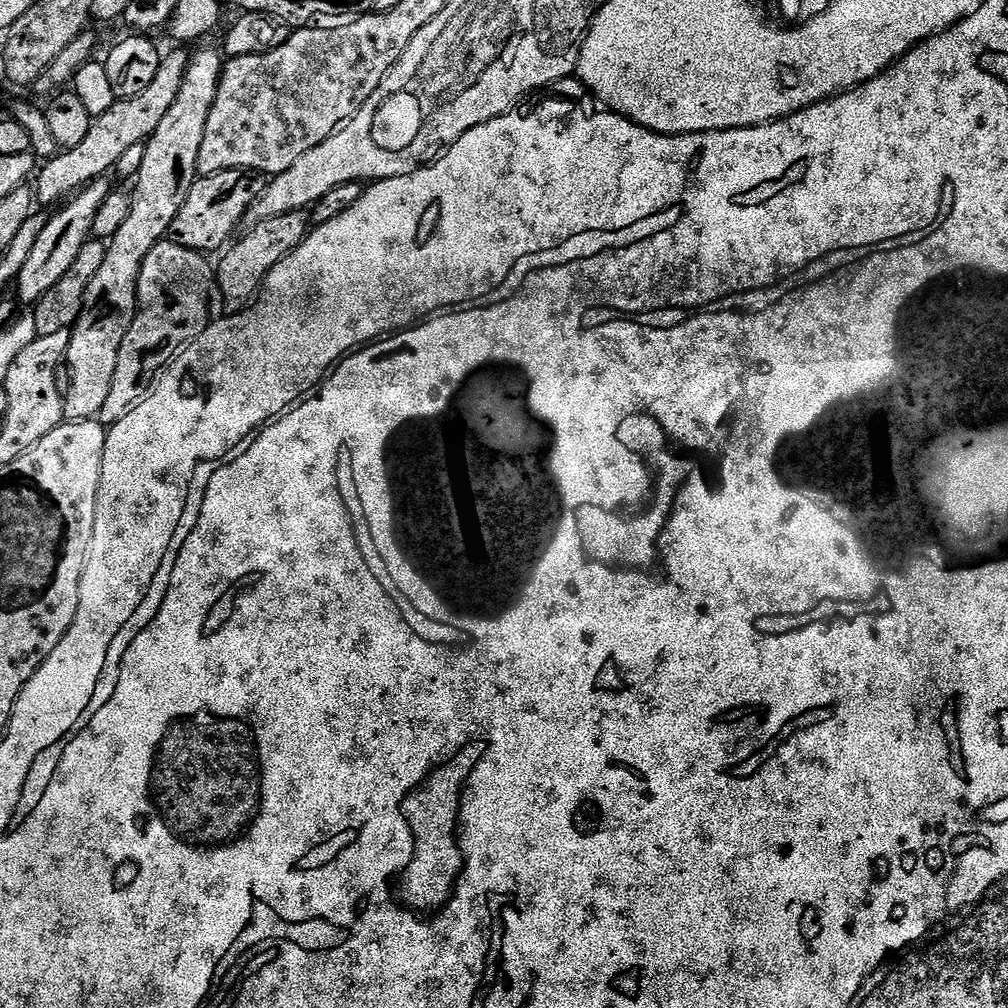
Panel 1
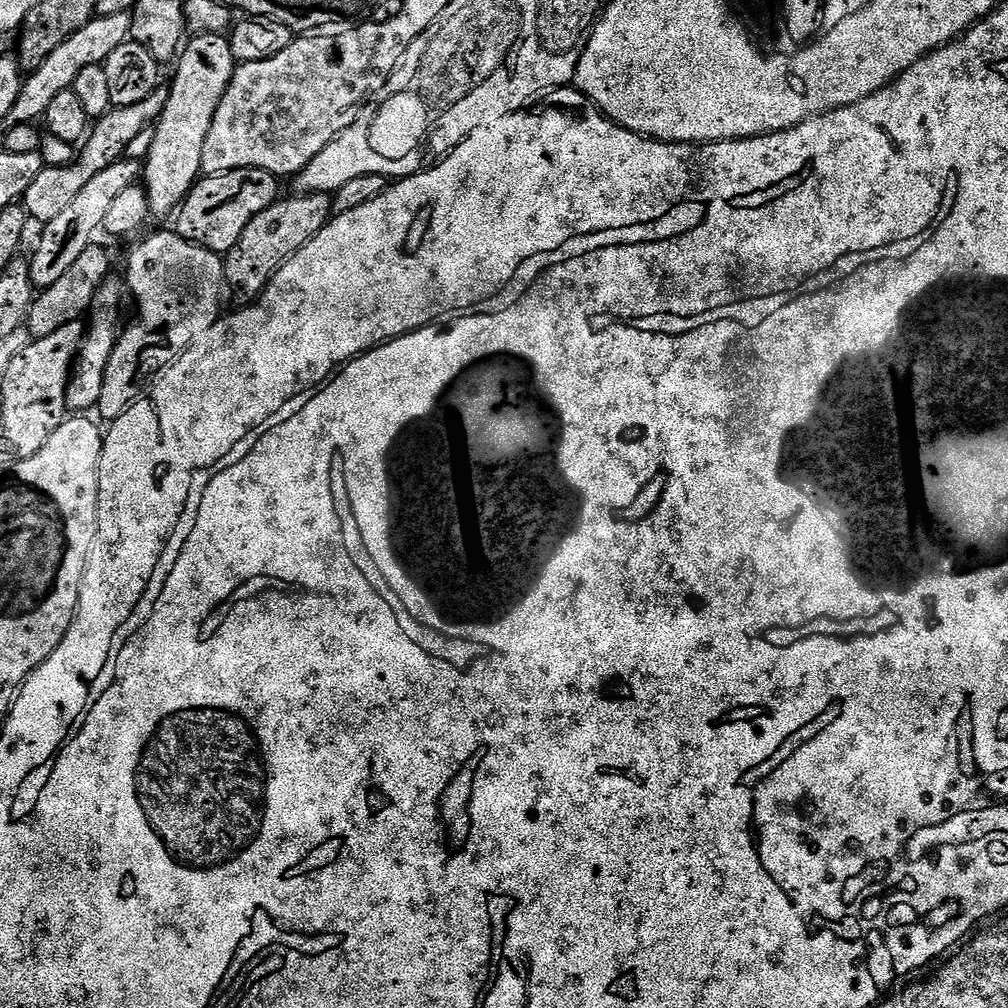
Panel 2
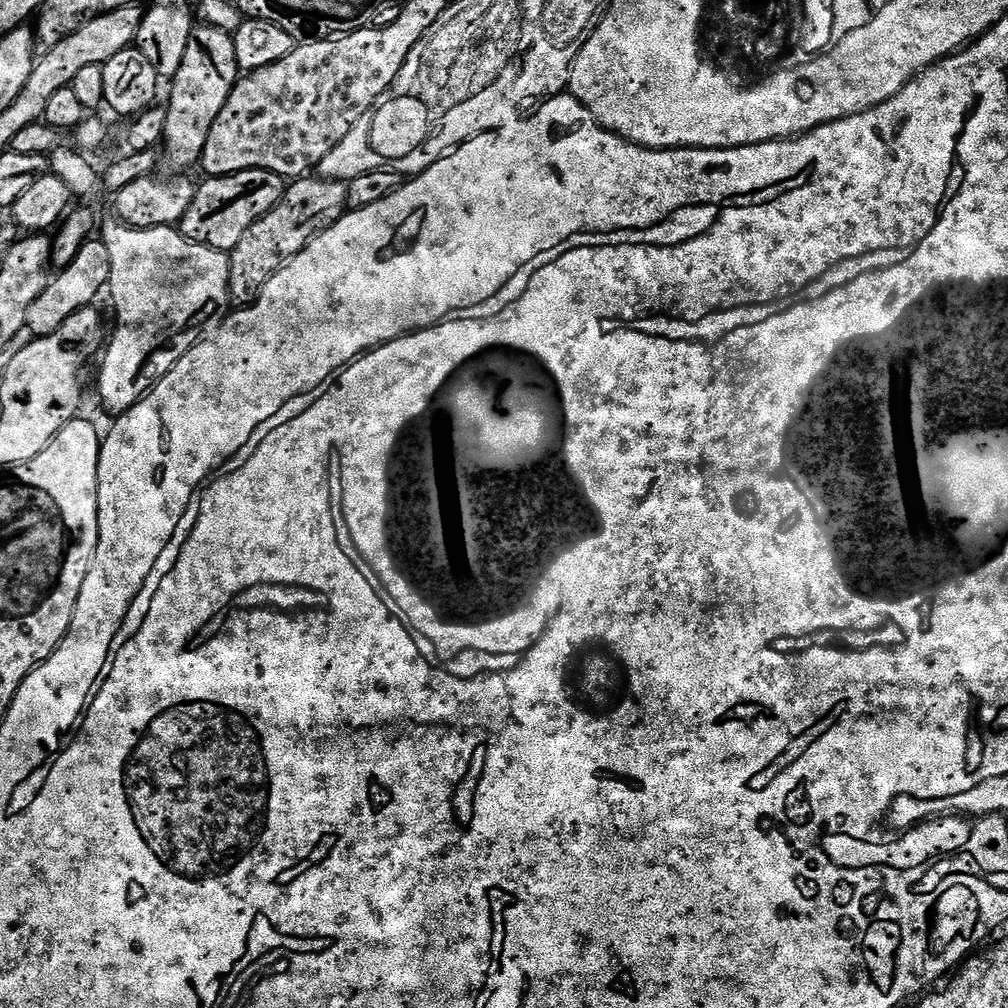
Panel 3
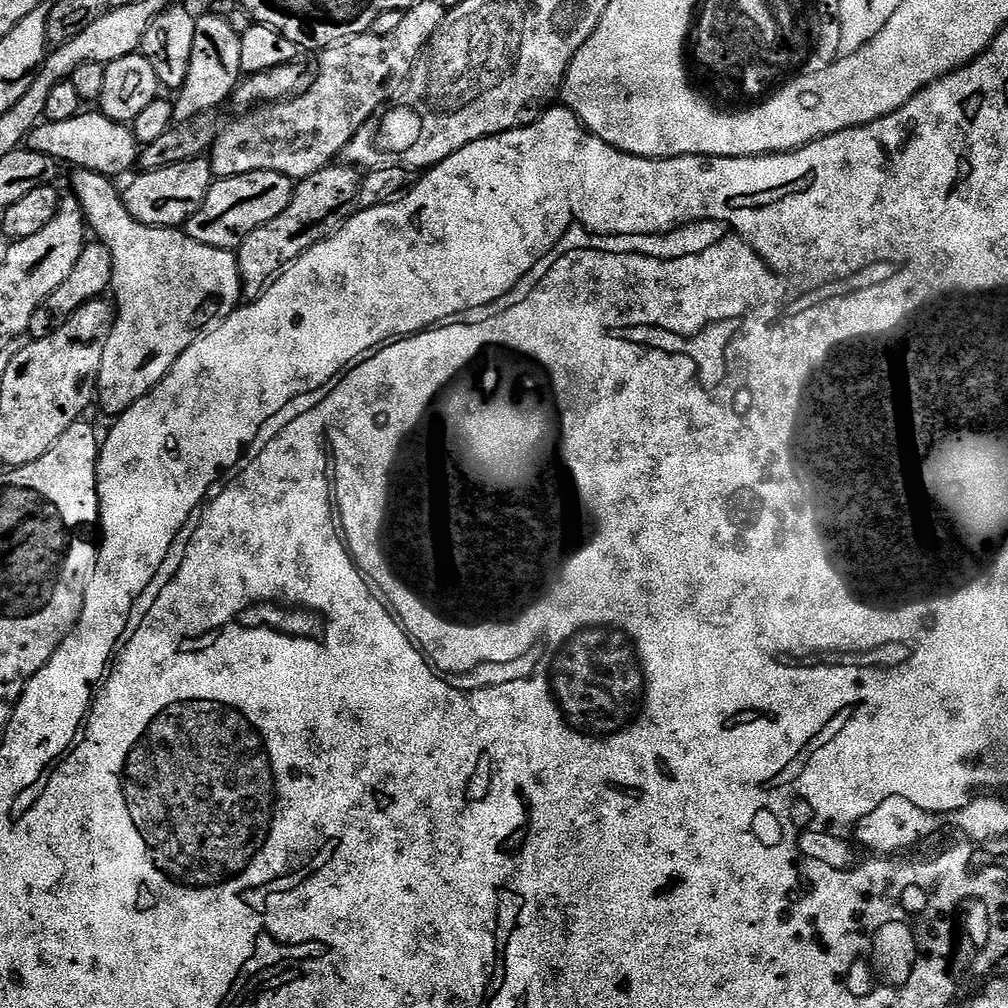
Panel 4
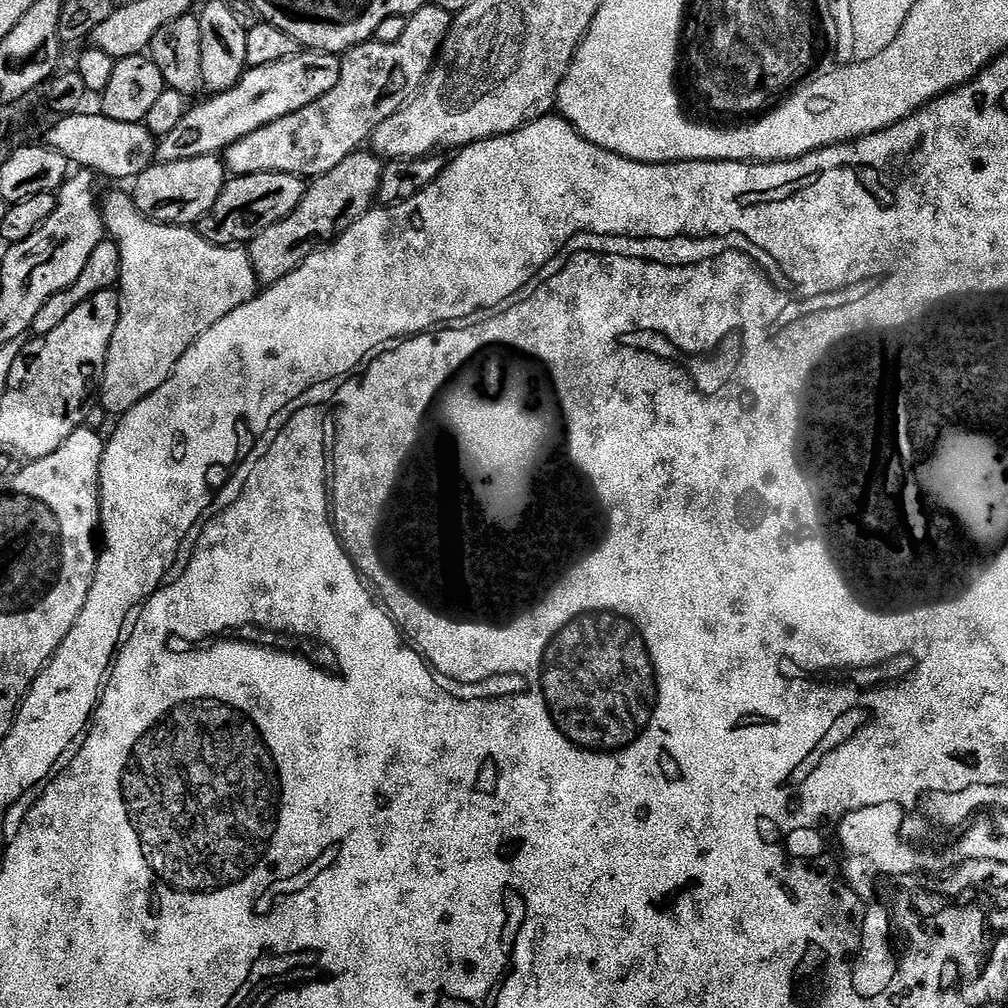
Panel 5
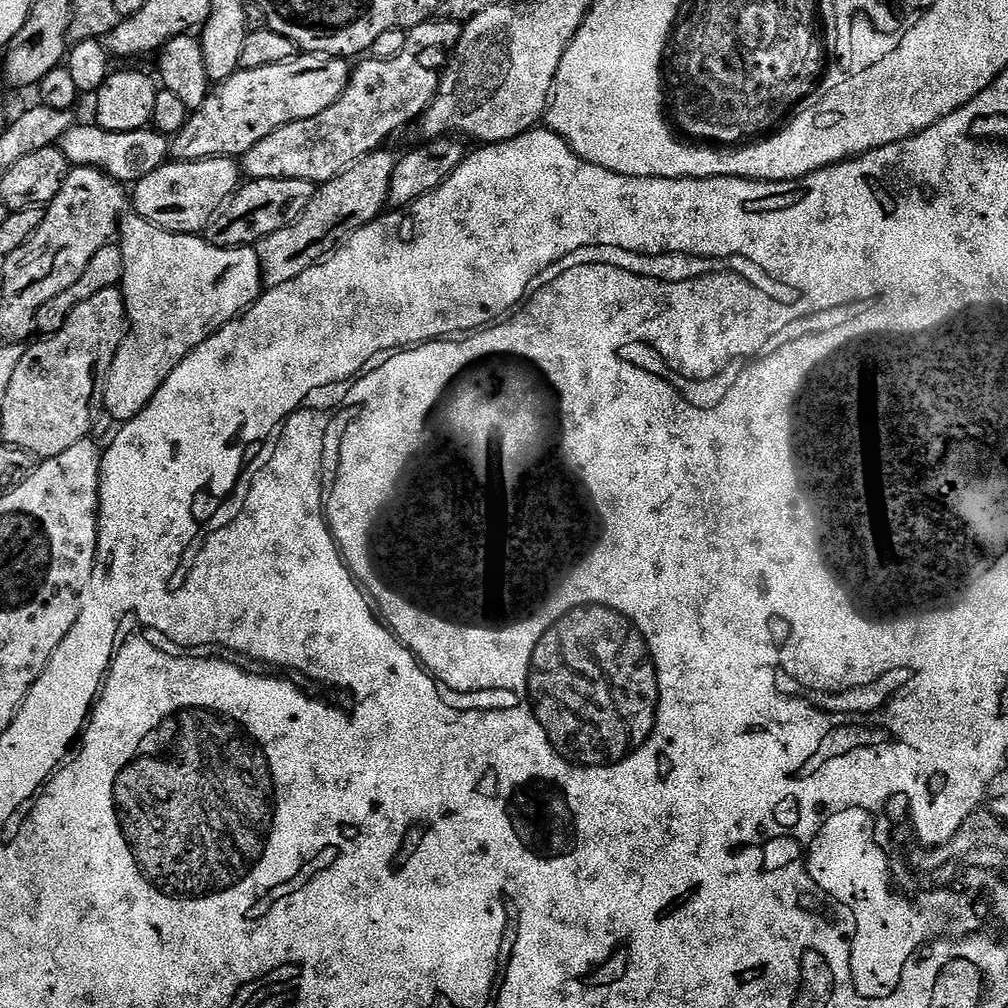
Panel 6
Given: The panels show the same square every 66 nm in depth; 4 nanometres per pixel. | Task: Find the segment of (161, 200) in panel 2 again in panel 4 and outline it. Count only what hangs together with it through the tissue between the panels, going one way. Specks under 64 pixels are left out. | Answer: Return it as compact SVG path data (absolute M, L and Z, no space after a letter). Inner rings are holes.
M209 14L196 16L194 26L194 50L190 50L190 74L186 82L174 96L176 120L187 122L207 117L207 112L215 110L219 104L233 99L234 93L242 79L240 63L242 62L242 46L240 33L226 22L226 18Z

